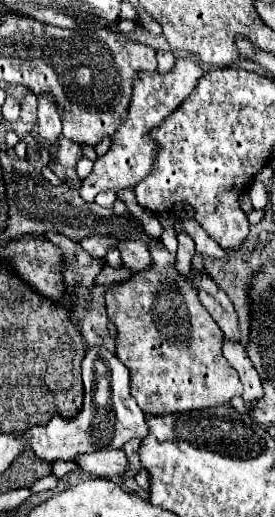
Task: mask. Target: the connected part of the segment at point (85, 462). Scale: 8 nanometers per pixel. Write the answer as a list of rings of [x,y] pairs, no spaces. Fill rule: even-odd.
[[[123,450],[93,452],[85,456],[77,456],[75,462],[81,466],[81,470],[91,472],[97,478],[115,478],[115,476],[121,478],[129,470],[129,460]]]

